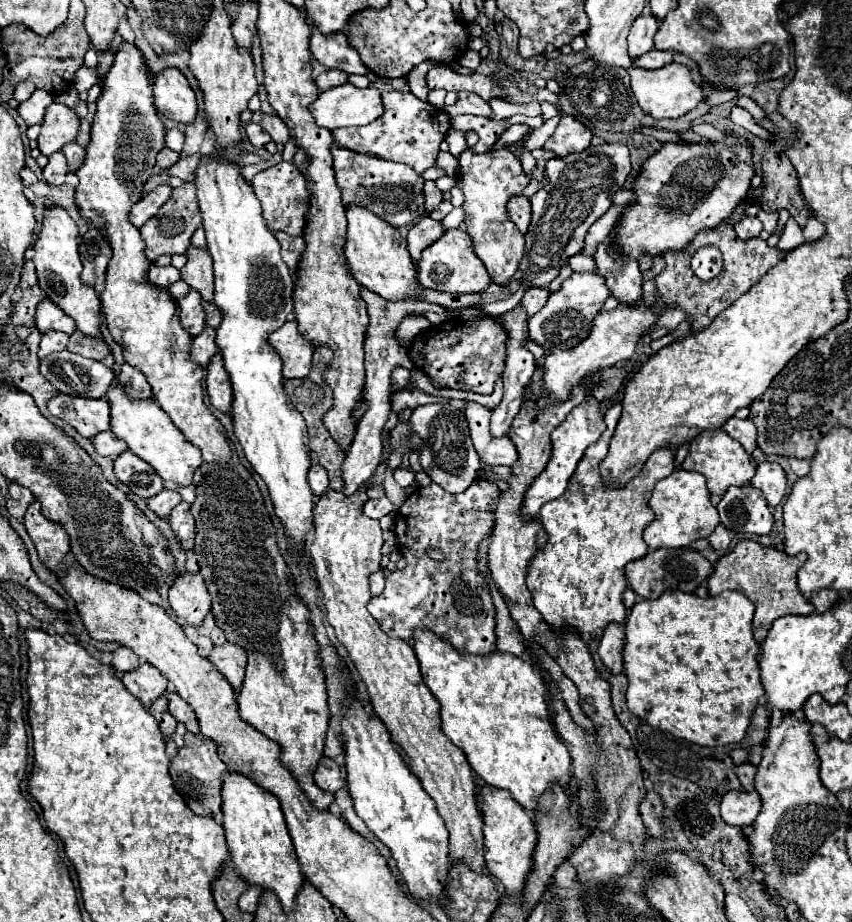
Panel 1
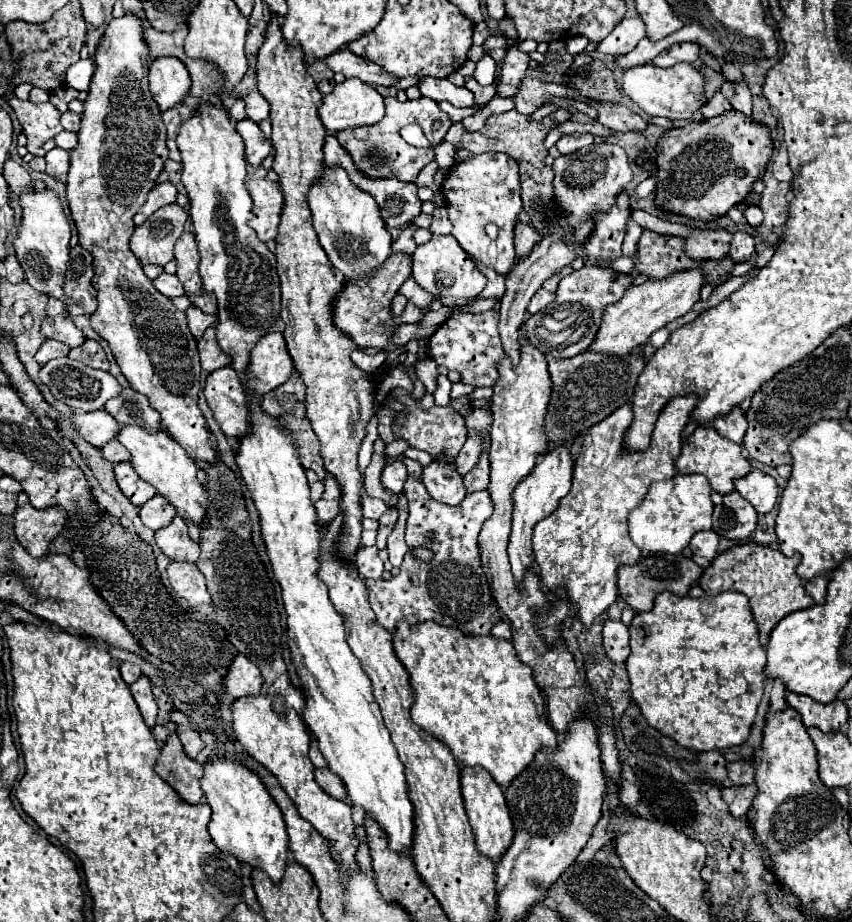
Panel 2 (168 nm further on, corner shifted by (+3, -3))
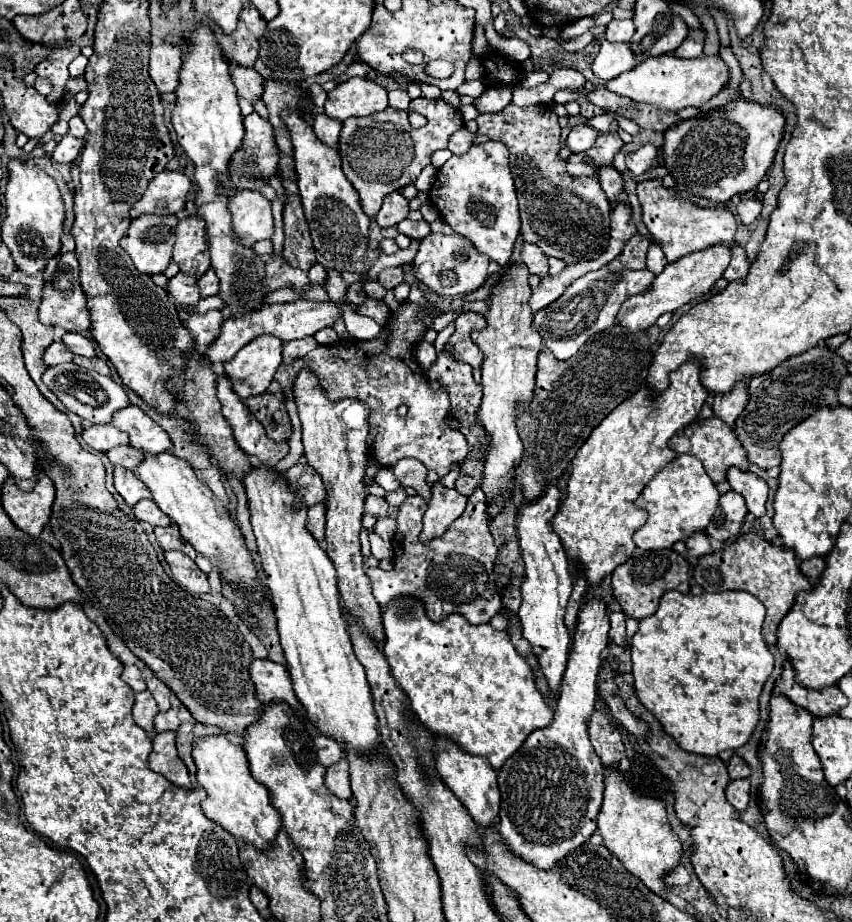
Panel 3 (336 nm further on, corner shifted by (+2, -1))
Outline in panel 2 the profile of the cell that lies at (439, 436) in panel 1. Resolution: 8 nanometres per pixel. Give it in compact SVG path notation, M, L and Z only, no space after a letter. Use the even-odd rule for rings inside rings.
M444 456L438 460L432 460L432 464L424 468L422 480L428 494L442 504L458 506L466 496L462 476L456 472L454 460L448 460Z

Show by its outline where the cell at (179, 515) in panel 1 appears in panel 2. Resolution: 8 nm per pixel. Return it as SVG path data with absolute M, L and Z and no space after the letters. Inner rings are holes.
M176 516L170 526L156 530L156 544L170 560L196 562L200 554L200 546L190 540L188 526L180 516Z

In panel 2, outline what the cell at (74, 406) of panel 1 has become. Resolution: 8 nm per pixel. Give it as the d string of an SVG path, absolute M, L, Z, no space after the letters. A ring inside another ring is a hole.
M104 410L74 412L72 420L74 420L78 434L96 448L102 448L102 444L108 444L110 440L114 440L120 432L120 424Z

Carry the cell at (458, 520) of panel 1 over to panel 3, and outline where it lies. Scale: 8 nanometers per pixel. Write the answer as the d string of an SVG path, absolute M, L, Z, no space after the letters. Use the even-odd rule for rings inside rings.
M477 488L469 496L465 512L445 530L445 534L441 538L435 538L429 544L421 544L419 532L423 528L421 520L423 520L427 506L429 506L427 500L423 500L423 496L419 496L419 494L407 496L405 502L401 504L399 516L397 516L397 532L393 536L393 570L389 570L389 572L377 570L377 568L367 570L375 600L379 602L379 606L389 606L395 598L413 596L423 602L425 612L433 622L441 622L449 614L461 614L467 618L469 624L487 624L501 610L501 598L497 594L497 584L495 584L497 576L493 570L495 558L497 558L497 548L495 548L491 532L489 532L489 520L487 520L487 508L485 508L487 498L485 498L483 490Z

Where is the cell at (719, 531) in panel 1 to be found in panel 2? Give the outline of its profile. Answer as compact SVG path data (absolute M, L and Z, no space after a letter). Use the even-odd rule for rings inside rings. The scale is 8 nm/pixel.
M708 530L708 532L698 532L692 540L690 540L690 550L696 556L704 556L708 560L714 560L718 554L718 534Z

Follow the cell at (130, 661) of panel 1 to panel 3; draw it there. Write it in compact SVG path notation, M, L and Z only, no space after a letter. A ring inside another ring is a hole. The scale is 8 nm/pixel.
M125 666L123 674L121 674L121 680L127 682L135 692L141 692L145 690L145 680L141 676L141 670L137 666Z

